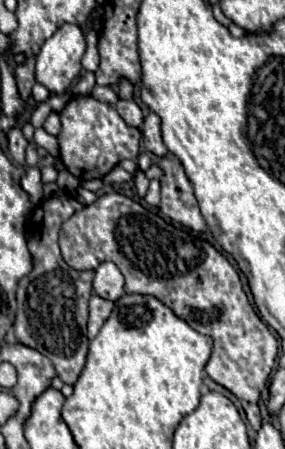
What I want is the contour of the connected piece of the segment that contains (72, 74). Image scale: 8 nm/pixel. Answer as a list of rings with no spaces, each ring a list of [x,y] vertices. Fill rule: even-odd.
[[[64,24],[50,36],[36,56],[36,82],[46,86],[52,94],[62,94],[82,70],[82,56],[86,40],[80,28]]]

